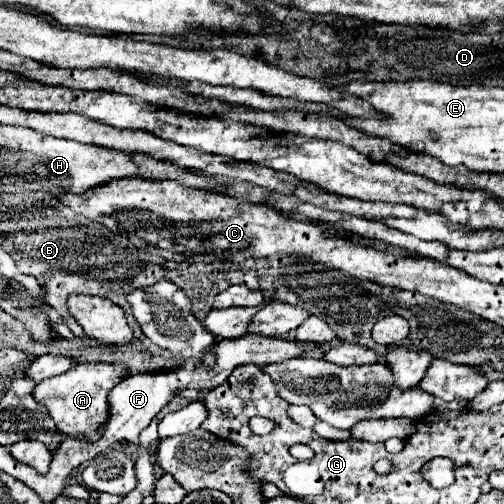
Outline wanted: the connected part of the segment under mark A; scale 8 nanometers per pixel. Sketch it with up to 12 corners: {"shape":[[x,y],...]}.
{"shape":[[78,364],[32,396],[62,434],[96,440],[120,364]]}

